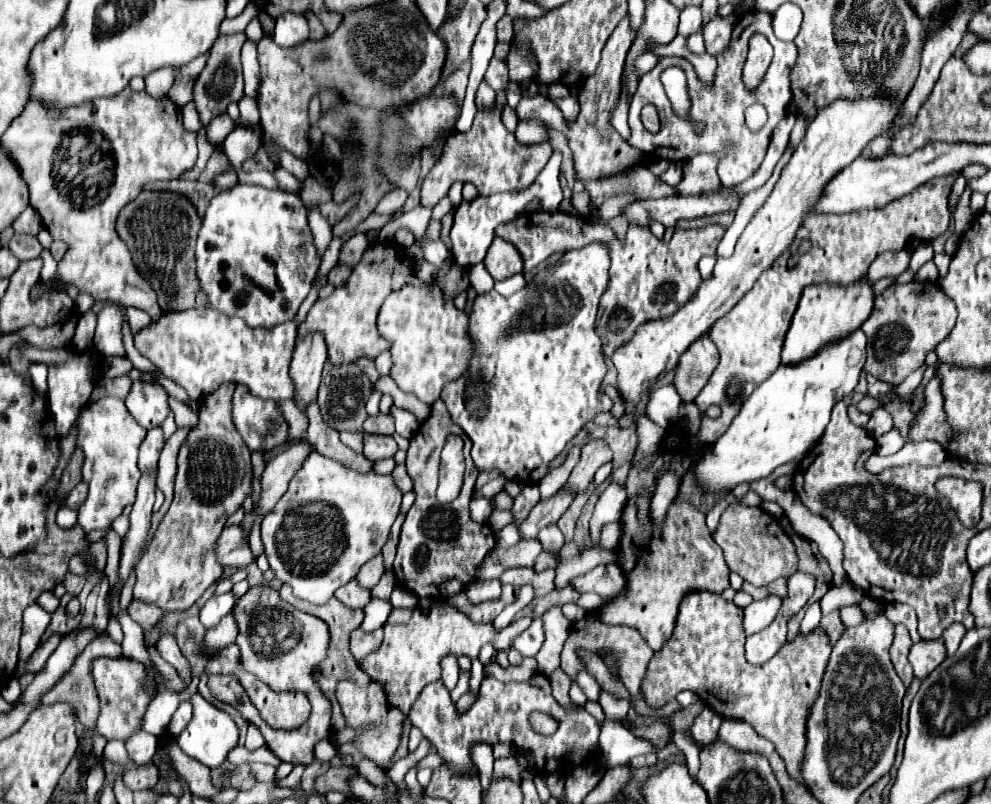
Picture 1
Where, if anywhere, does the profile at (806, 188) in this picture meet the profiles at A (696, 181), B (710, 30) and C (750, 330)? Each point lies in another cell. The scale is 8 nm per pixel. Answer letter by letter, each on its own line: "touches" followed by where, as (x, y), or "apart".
A: apart
B: apart
C: touches (747, 292)

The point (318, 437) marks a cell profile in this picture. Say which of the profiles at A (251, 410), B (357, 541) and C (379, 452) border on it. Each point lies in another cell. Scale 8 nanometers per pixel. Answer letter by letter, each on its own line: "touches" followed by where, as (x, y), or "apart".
A: apart
B: touches (342, 463)
C: touches (367, 458)

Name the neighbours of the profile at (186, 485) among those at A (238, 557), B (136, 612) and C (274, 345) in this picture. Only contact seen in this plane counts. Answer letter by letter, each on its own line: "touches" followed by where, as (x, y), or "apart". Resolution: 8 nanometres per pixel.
A: touches (216, 548)
B: touches (149, 602)
C: touches (217, 389)

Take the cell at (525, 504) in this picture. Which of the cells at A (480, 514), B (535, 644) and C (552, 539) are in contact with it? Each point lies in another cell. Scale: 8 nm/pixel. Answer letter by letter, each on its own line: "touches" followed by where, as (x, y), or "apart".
A: apart
B: apart
C: apart

